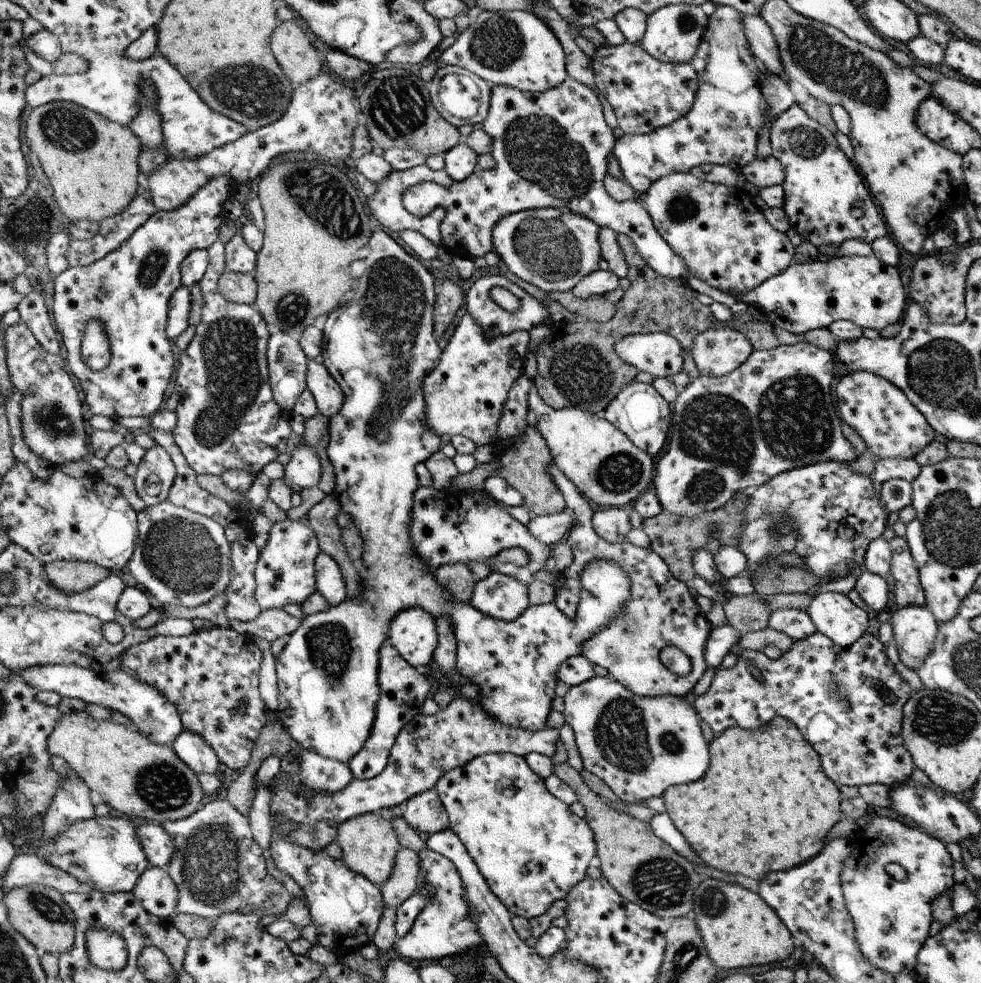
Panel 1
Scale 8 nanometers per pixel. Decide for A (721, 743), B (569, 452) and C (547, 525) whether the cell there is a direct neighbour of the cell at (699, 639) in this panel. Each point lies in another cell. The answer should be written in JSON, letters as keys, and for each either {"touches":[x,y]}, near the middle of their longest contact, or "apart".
{"A":"apart","B":{"touches":[573,483]},"C":{"touches":[574,519]}}

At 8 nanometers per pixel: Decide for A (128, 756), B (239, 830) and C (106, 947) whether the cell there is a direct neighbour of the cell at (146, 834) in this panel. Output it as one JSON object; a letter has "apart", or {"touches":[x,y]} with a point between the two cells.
{"A":{"touches":[155,822]},"B":{"touches":[174,843]},"C":"apart"}

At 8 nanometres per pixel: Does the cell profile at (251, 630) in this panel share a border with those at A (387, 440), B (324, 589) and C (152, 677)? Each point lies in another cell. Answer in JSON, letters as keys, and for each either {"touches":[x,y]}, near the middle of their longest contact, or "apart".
{"A":{"touches":[298,627]},"B":"apart","C":{"touches":[239,632]}}

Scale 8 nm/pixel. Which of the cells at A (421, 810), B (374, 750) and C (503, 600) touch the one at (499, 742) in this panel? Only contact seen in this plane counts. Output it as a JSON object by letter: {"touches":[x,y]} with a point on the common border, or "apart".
{"A":{"touches":[419,793]},"B":{"touches":[388,754]},"C":"apart"}

